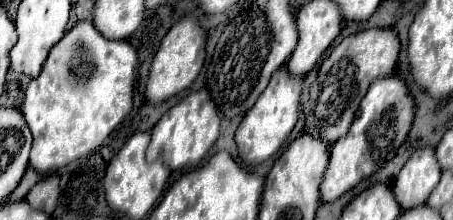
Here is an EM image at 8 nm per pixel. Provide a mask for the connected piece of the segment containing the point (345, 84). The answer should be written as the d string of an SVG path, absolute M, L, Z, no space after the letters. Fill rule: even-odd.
M367 29L345 37L321 63L319 75L309 89L309 99L303 103L305 133L335 143L347 135L361 99L369 85L395 71L399 57L399 37L395 29Z

